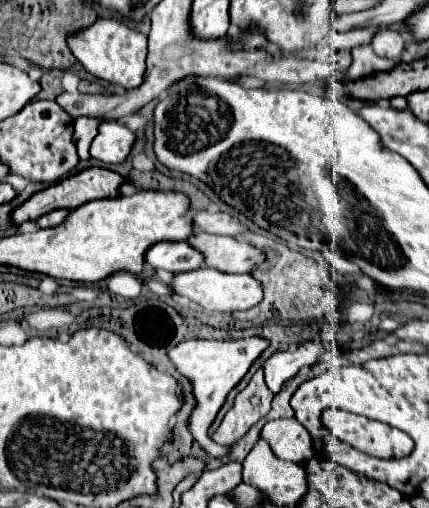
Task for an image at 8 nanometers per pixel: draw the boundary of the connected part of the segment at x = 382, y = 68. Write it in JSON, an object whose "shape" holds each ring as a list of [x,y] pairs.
{"shape":[[[362,46],[360,50],[352,50],[352,56],[354,56],[354,62],[348,68],[348,74],[344,78],[348,82],[378,74],[378,72],[390,72],[394,68],[394,62],[388,62],[386,58],[376,56],[370,46]]]}

